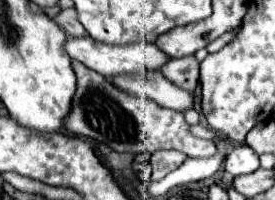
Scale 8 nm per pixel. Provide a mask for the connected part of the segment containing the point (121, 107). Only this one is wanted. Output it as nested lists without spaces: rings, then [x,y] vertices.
[[[73,61],[73,69],[77,75],[77,93],[73,97],[73,109],[65,121],[65,129],[73,135],[91,137],[119,153],[133,155],[139,151],[155,153],[159,149],[175,149],[187,157],[209,157],[217,151],[213,141],[195,137],[189,131],[183,115],[177,111],[159,107],[151,99],[139,99],[115,89],[103,75],[87,69],[85,65],[79,65],[79,61]]]

